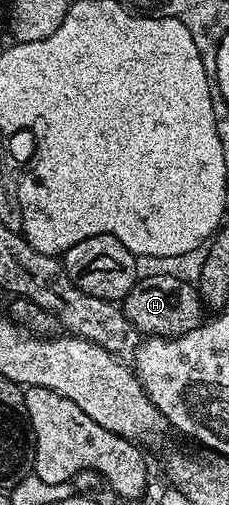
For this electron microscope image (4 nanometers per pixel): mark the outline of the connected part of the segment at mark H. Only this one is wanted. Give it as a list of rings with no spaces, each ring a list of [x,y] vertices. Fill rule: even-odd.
[[[150,274],[139,277],[132,289],[121,299],[120,305],[126,319],[142,336],[178,338],[192,332],[204,321],[204,303],[193,281],[181,282],[174,274]]]

